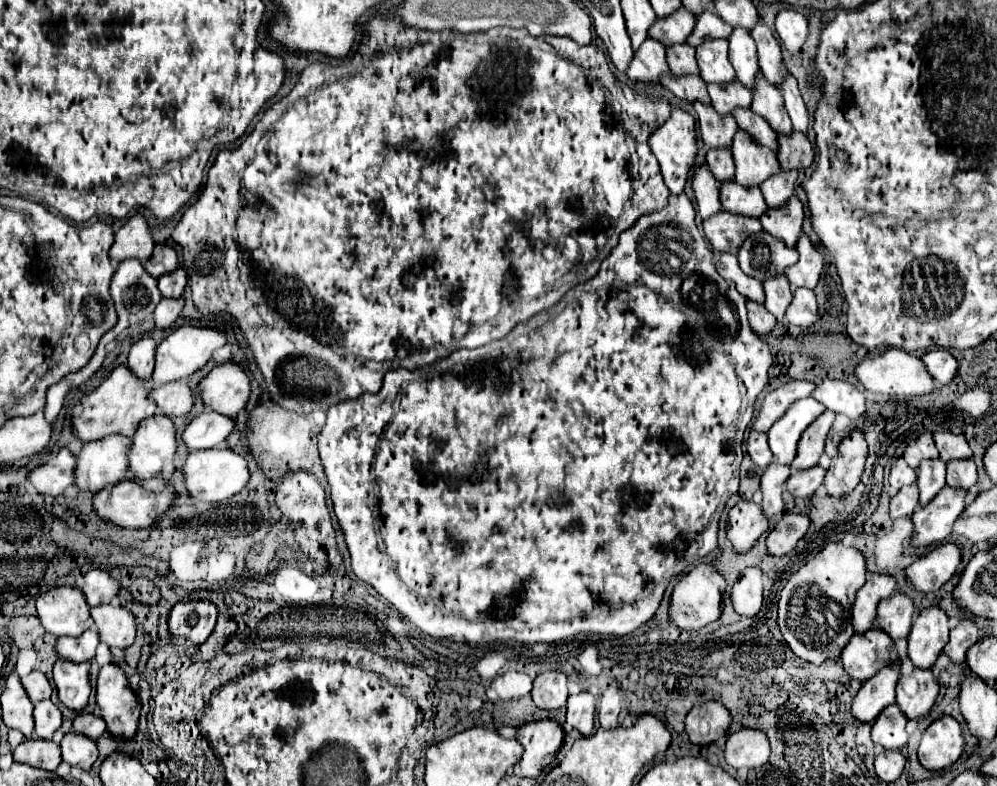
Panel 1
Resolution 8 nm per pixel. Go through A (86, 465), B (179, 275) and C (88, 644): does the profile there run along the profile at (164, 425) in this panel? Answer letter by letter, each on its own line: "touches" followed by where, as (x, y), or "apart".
A: touches (128, 457)
B: apart
C: apart

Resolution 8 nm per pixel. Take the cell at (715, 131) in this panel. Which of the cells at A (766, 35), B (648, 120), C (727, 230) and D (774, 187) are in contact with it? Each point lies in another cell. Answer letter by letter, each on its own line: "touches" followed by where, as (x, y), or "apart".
A: apart
B: apart
C: apart
D: apart

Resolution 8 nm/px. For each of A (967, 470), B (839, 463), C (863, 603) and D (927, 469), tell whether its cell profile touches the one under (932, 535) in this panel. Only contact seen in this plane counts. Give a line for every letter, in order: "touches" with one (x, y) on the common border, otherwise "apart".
A: touches (956, 486)
B: apart
C: apart
D: touches (933, 498)

